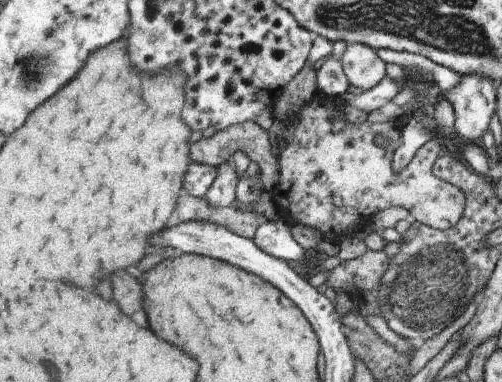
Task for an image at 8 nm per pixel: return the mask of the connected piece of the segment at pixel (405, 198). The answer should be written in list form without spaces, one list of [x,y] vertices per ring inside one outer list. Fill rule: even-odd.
[[[320,92],[320,94],[316,94],[316,98],[312,102],[308,102],[302,108],[296,122],[290,126],[290,130],[286,130],[286,136],[288,136],[286,148],[280,152],[280,166],[282,166],[280,184],[272,192],[280,210],[288,212],[296,224],[316,228],[316,230],[320,230],[320,234],[324,234],[326,240],[336,242],[336,244],[340,238],[354,236],[354,232],[360,232],[360,230],[368,232],[372,216],[376,216],[378,212],[390,210],[390,208],[408,208],[412,212],[414,220],[418,220],[420,224],[426,224],[430,228],[436,228],[436,230],[448,230],[450,226],[454,226],[466,212],[466,196],[458,186],[452,186],[452,184],[440,180],[432,172],[432,168],[434,168],[432,162],[436,162],[436,158],[440,154],[440,144],[436,142],[436,138],[430,138],[430,142],[422,146],[422,150],[410,162],[410,166],[402,174],[396,174],[394,154],[404,144],[404,132],[402,132],[400,122],[388,122],[388,124],[364,122],[358,126],[348,124],[346,130],[334,132],[334,118],[338,116],[338,112],[342,112],[342,102],[344,102],[344,98],[328,98]],[[378,134],[382,134],[390,140],[388,148],[376,146],[374,138]]]

